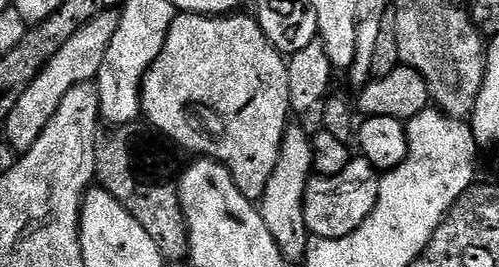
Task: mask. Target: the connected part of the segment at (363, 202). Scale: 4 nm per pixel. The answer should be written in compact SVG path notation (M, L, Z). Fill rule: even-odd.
M350 158L347 169L334 175L317 175L310 178L305 189L303 217L307 221L310 236L319 239L347 237L367 221L375 201L379 197L379 173L365 159Z

